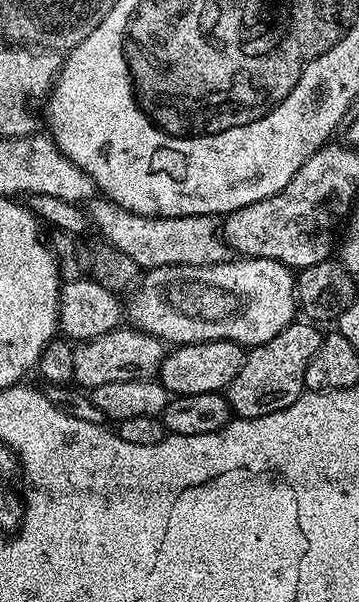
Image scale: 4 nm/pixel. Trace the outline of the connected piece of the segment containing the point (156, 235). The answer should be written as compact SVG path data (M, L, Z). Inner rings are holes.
M97 197L88 204L88 218L92 226L101 230L108 246L127 253L142 269L154 267L182 267L183 265L211 265L224 263L231 252L225 246L219 223L211 215L184 215L183 217L147 217L128 211L104 197Z

